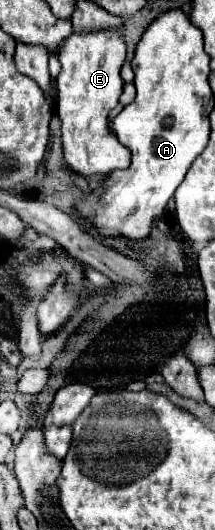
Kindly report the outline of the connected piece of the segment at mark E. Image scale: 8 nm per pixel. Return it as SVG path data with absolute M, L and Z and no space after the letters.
M96 31L86 35L72 33L64 41L58 59L62 71L56 79L58 117L62 121L64 161L76 175L106 177L112 171L130 167L130 149L124 147L110 129L108 113L118 105L124 81L120 67L126 57L126 43L118 31Z

